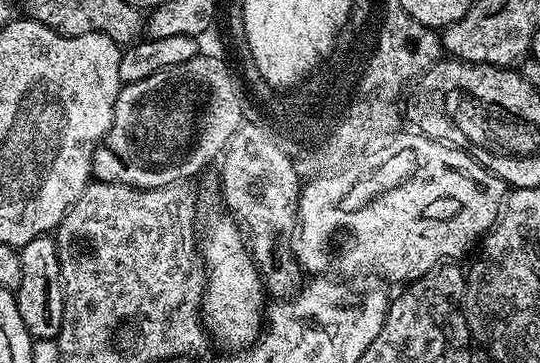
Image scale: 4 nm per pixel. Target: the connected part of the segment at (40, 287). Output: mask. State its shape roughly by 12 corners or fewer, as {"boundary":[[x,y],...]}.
{"boundary":[[53,235],[20,249],[16,293],[34,340],[57,340],[66,294]]}

